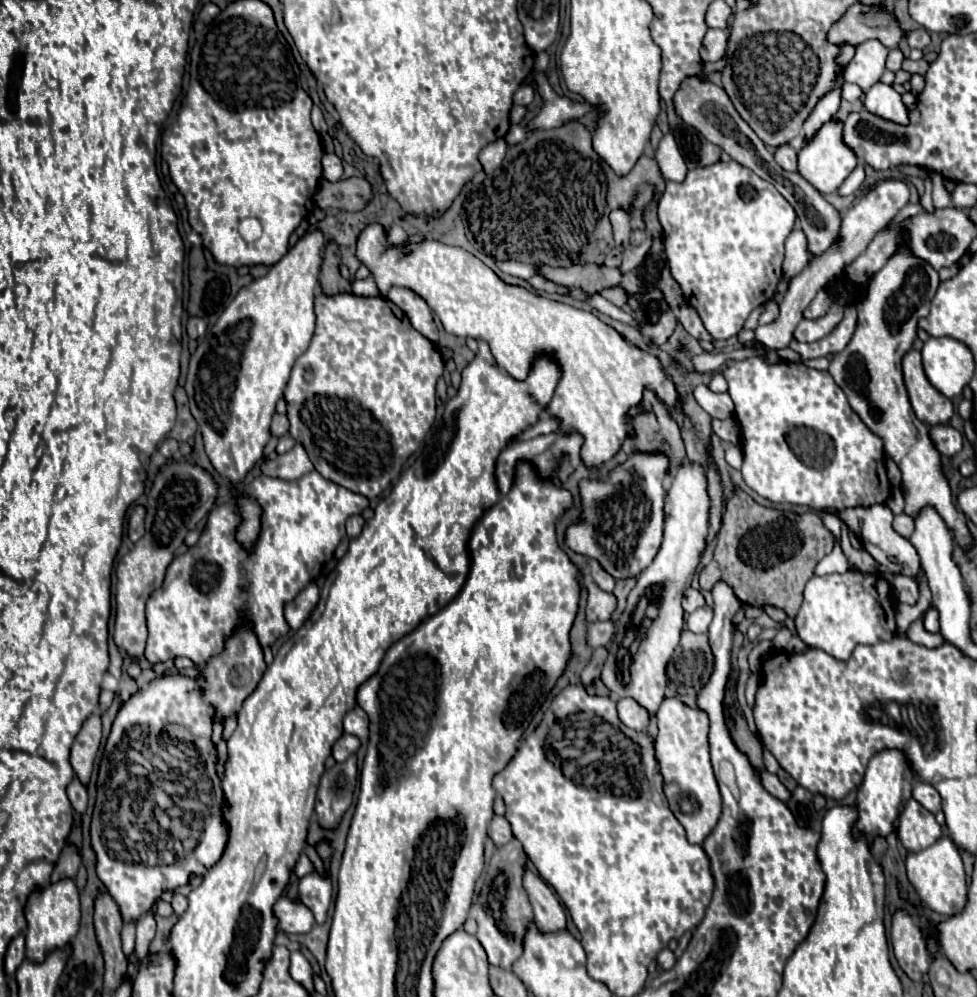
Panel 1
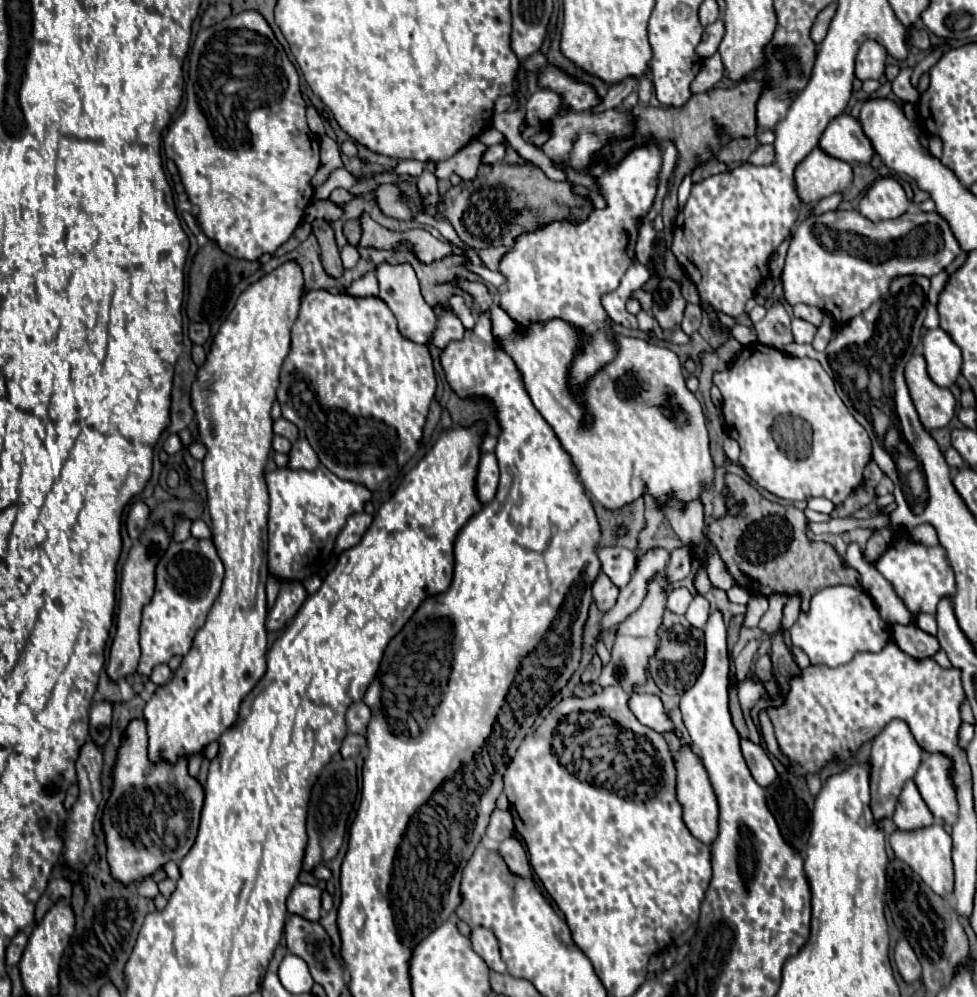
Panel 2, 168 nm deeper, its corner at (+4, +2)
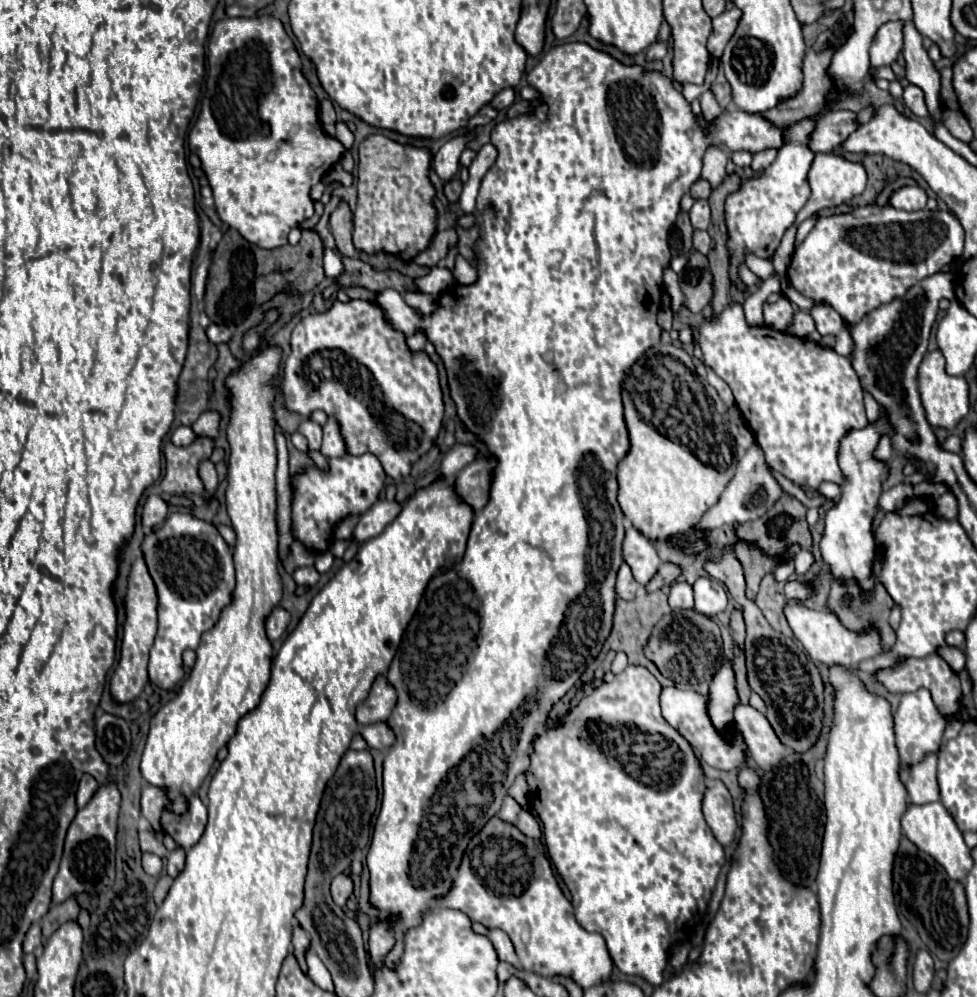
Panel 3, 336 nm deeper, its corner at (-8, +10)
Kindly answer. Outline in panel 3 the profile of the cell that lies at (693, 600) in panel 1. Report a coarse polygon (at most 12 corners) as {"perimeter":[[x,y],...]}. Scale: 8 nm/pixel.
{"perimeter":[[674,582],[668,592],[672,608],[694,608],[688,582]]}

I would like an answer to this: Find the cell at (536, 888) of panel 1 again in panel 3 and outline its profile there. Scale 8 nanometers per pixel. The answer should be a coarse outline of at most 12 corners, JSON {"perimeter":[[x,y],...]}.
{"perimeter":[[522,810],[516,828],[524,836],[538,840],[542,836],[538,820]]}

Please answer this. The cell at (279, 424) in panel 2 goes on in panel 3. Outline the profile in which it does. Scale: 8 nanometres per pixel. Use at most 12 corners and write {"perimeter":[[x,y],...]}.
{"perimeter":[[302,420],[298,432],[308,438],[310,450],[320,448],[322,428],[312,420]]}

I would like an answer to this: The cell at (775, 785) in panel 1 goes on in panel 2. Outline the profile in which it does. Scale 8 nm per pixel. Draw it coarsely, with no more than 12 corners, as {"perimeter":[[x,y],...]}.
{"perimeter":[[740,738],[754,780],[766,788],[776,770],[760,744]]}

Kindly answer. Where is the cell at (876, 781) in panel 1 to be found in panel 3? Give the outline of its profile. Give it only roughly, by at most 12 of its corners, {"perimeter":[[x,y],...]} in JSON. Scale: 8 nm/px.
{"perimeter":[[928,690],[904,694],[894,734],[904,766],[938,752],[946,718]]}

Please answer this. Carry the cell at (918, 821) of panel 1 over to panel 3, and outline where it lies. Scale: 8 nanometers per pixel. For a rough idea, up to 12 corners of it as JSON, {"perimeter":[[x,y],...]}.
{"perimeter":[[936,752],[910,768],[912,804],[938,802]]}

